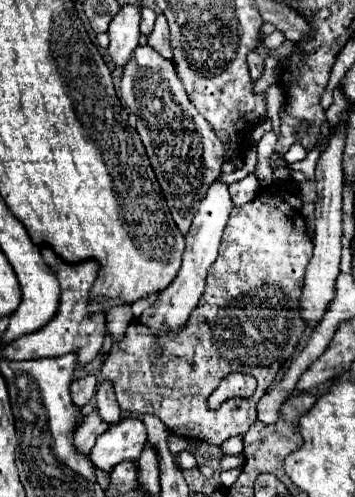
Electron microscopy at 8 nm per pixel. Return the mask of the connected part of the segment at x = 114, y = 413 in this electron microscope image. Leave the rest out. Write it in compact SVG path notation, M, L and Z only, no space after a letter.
M103 380L101 386L97 388L97 412L101 416L101 420L105 420L109 426L121 422L121 408L115 400L115 392L113 392L113 384L109 380Z

